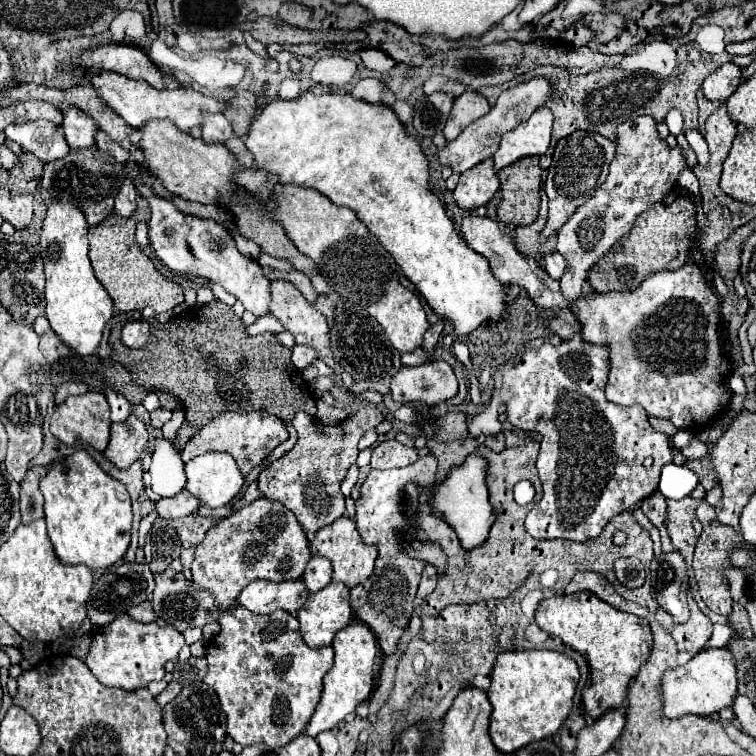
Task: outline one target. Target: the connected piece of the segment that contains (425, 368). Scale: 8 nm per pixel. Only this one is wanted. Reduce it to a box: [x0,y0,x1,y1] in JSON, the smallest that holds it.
[390,361,458,405]

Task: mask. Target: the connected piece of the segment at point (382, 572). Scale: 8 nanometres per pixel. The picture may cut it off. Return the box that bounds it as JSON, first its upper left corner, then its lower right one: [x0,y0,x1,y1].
[350,455,438,655]

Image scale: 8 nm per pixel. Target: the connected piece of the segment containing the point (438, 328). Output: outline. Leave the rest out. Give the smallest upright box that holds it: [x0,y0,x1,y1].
[422,321,442,351]

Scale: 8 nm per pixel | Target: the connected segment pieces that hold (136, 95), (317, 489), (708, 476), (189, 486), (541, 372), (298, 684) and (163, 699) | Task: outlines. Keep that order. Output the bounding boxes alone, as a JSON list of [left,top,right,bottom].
[[88,73,228,131],[258,405,384,535],[684,455,718,493],[184,453,244,509],[500,333,672,541],[204,605,334,753],[156,681,182,707]]

